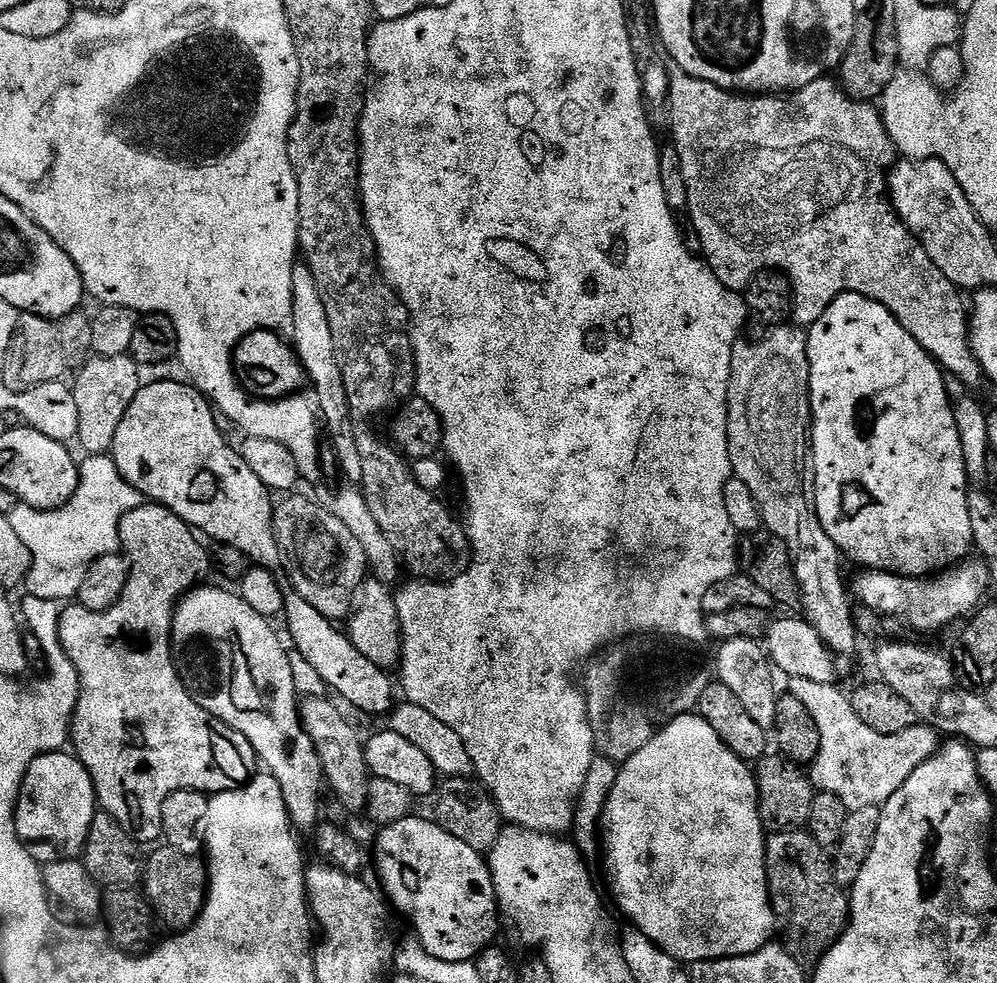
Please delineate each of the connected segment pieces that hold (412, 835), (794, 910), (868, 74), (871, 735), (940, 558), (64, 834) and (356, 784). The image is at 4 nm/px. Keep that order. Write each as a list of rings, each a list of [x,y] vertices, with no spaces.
[[[409,814],[406,818],[402,818],[393,824],[385,824],[379,829],[380,837],[376,840],[376,868],[380,871],[380,880],[384,883],[382,892],[390,901],[391,907],[401,912],[410,923],[416,927],[419,943],[422,945],[423,951],[426,951],[434,960],[443,960],[448,964],[462,963],[467,964],[475,961],[476,957],[493,943],[492,935],[496,932],[496,916],[498,920],[498,905],[496,903],[496,891],[494,890],[494,882],[492,875],[488,869],[487,859],[481,853],[475,852],[470,846],[466,846],[466,842],[458,842],[458,838],[454,838],[454,834],[450,834],[446,830],[442,830],[442,826],[438,826],[435,820],[416,816],[417,814]]]
[[[804,830],[773,832],[764,846],[772,910],[779,931],[784,931],[787,947],[798,954],[804,966],[815,965],[836,943],[840,933],[848,927],[850,915],[850,900],[841,885],[829,883],[828,892],[824,892],[824,860],[820,855],[820,845]]]
[[[876,4],[865,16],[864,13],[857,15],[856,33],[838,69],[838,83],[853,100],[872,102],[884,95],[884,87],[891,82],[898,68],[893,45],[889,43],[895,39],[896,19],[891,7],[884,5],[883,8],[882,5]]]
[[[809,680],[787,681],[787,691],[814,718],[814,726],[820,735],[820,749],[810,765],[810,779],[819,791],[834,794],[849,812],[866,806],[880,808],[895,792],[936,753],[937,733],[931,727],[907,728],[898,734],[878,734],[854,714],[851,699],[836,689],[835,683],[823,684]]]
[[[843,292],[807,329],[808,342],[808,407],[810,409],[810,476],[814,481],[814,499],[820,525],[833,539],[840,552],[864,570],[895,572],[897,576],[927,578],[943,569],[959,564],[973,547],[970,530],[968,494],[970,473],[964,460],[960,431],[956,425],[957,413],[948,401],[945,373],[939,364],[915,338],[878,302],[862,294]]]
[[[68,750],[46,752],[30,762],[30,766],[24,772],[24,780],[20,783],[14,813],[16,836],[28,849],[28,853],[36,859],[38,865],[53,864],[67,857],[69,853],[83,853],[90,822],[96,817],[97,811],[96,787],[92,785],[90,774],[84,769],[82,762]]]
[[[308,696],[301,702],[300,712],[298,708],[298,724],[312,744],[323,779],[332,787],[331,795],[340,799],[349,813],[363,813],[370,773],[364,760],[364,744],[356,737],[351,722],[330,701],[320,696]]]

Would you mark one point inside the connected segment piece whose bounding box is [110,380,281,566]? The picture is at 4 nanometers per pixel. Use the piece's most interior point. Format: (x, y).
(169, 449)

